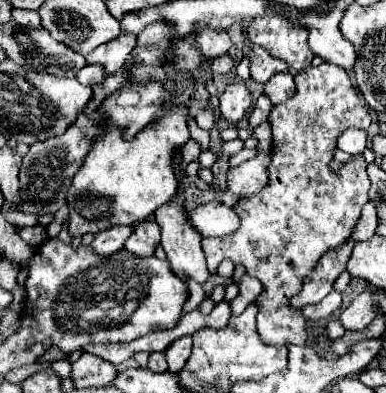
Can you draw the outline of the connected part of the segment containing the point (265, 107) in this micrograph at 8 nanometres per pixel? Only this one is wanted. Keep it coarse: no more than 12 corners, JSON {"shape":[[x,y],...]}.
{"shape":[[261,95],[249,115],[255,129],[267,121],[271,101]]}

